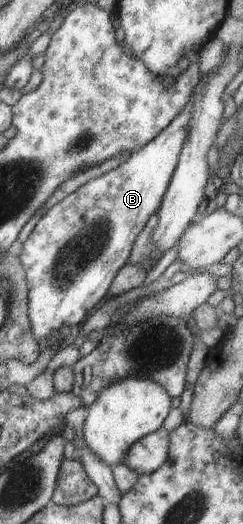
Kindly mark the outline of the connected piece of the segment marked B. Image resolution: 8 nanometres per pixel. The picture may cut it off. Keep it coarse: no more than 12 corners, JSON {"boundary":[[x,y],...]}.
{"boundary":[[214,35],[179,115],[37,220],[18,260],[42,344],[107,299],[157,213]]}

